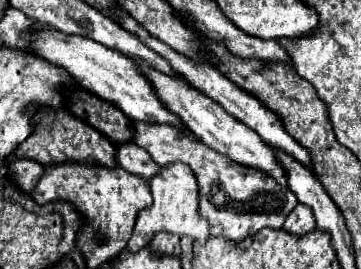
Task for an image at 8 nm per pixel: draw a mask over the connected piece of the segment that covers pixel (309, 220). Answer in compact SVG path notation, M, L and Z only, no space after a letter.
M298 204L286 218L282 230L286 230L288 234L294 236L304 236L308 232L312 232L316 228L314 224L314 216L312 216L312 208L306 204Z

